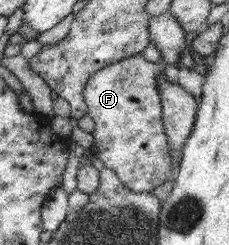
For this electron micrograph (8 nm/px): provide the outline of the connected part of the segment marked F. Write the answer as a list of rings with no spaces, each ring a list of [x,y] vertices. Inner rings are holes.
[[[138,53],[98,69],[82,91],[87,114],[94,123],[92,154],[134,193],[151,193],[172,172],[156,84],[163,68],[162,62],[148,62]]]

